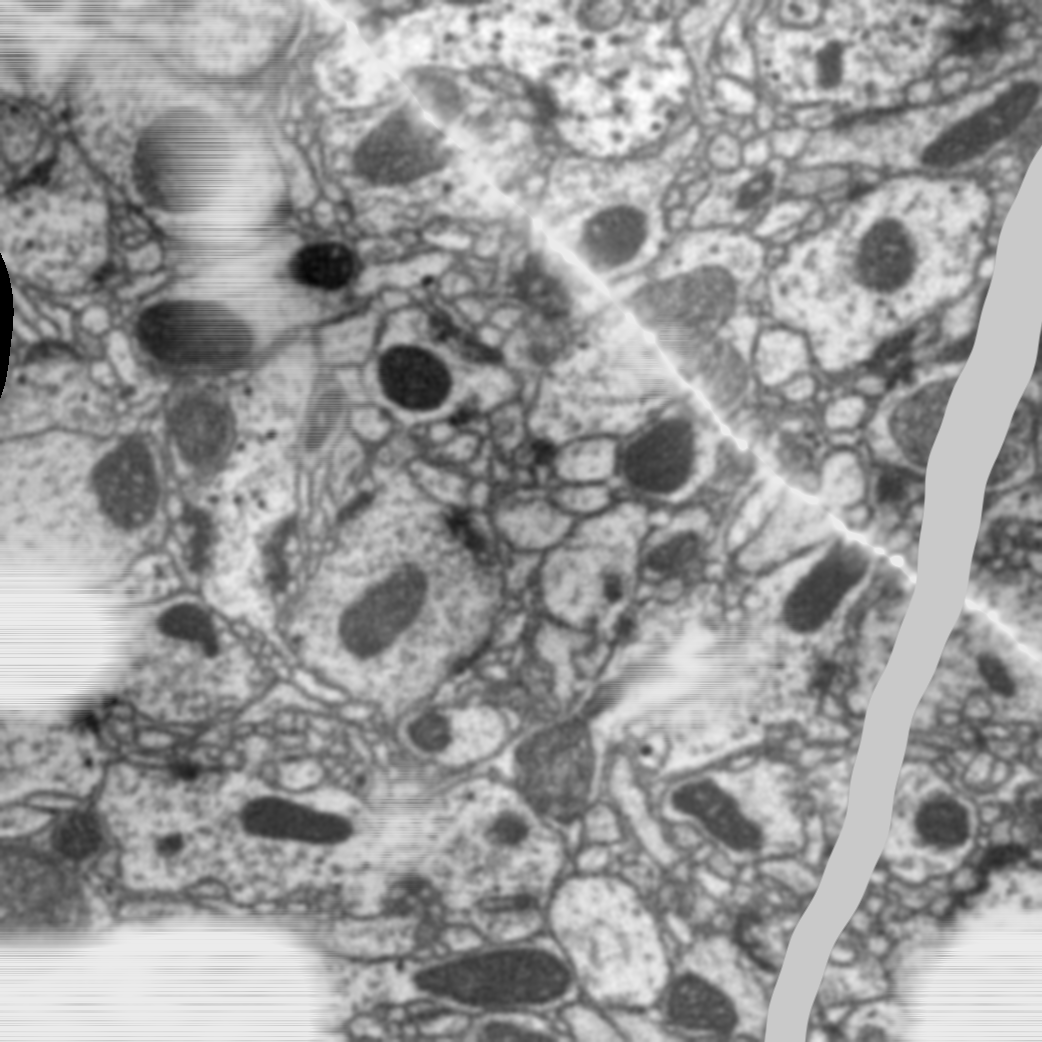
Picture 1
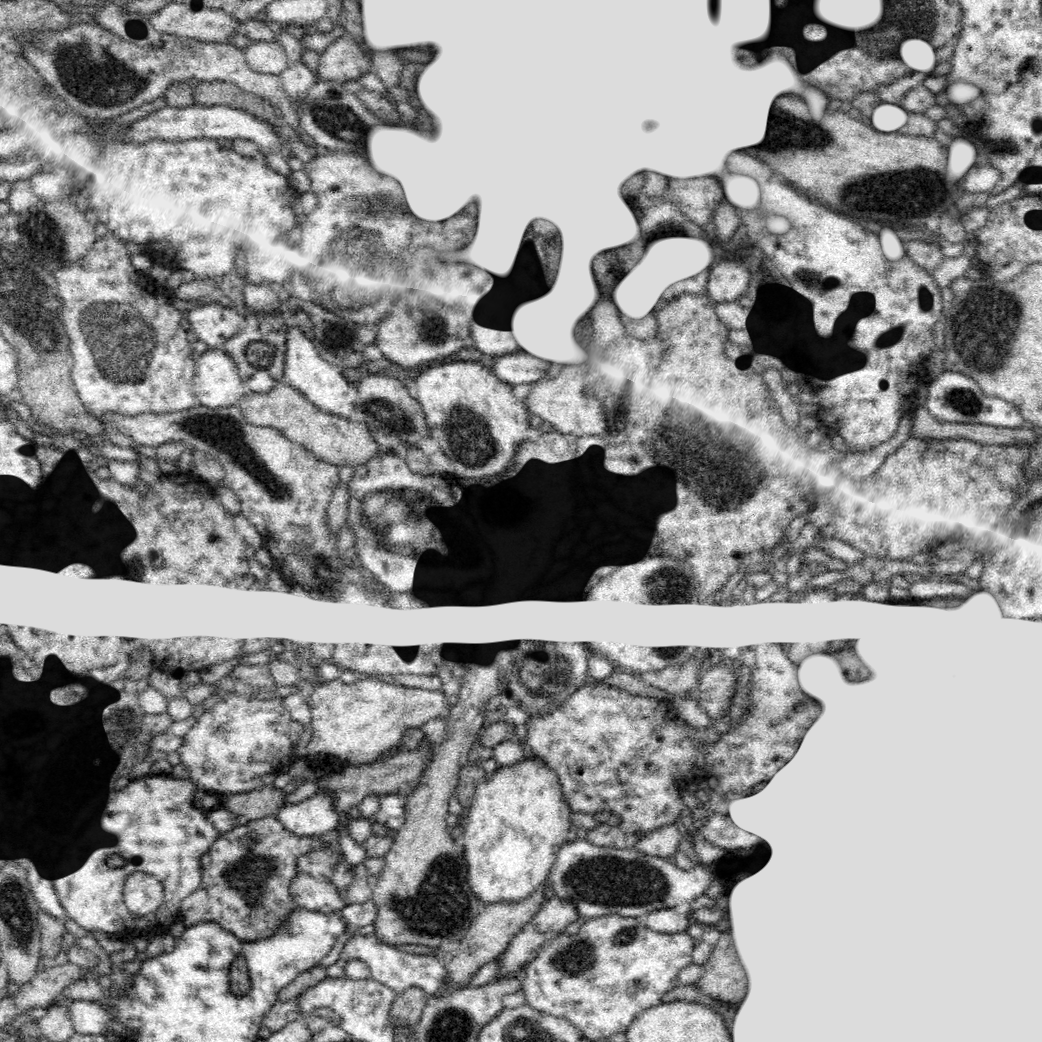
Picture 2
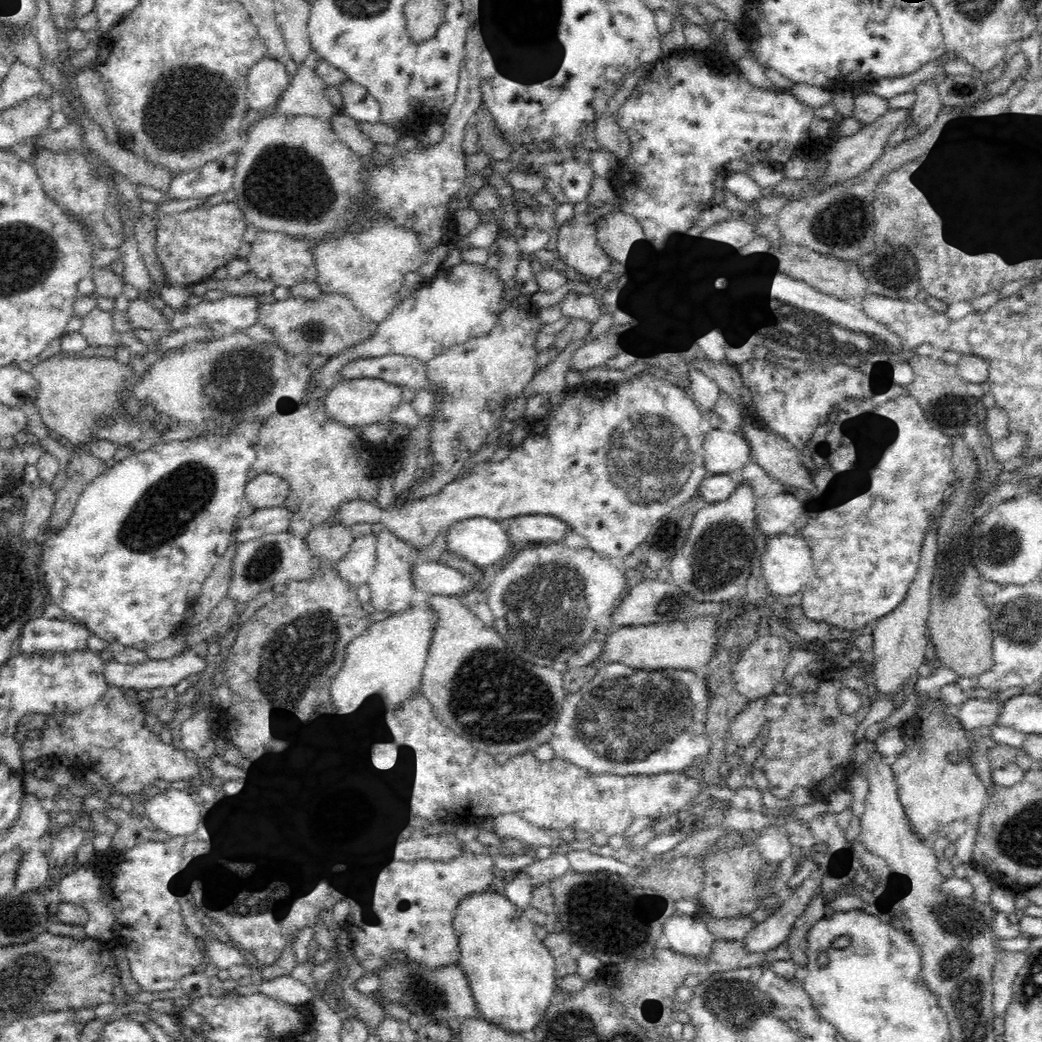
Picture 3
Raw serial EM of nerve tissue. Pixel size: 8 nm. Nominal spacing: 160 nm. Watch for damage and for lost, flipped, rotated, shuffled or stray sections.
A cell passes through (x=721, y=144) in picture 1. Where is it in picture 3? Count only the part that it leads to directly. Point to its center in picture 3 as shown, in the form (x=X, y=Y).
(x=620, y=237)

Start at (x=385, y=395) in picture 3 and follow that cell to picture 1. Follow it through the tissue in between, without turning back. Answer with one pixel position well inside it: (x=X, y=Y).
(x=353, y=340)

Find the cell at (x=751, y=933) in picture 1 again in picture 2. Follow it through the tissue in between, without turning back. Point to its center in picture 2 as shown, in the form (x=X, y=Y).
(x=312, y=891)

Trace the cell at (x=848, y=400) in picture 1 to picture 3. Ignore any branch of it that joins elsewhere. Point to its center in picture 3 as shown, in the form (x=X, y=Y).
(x=776, y=513)

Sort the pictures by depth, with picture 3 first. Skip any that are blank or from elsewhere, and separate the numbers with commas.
3, 2, 1

